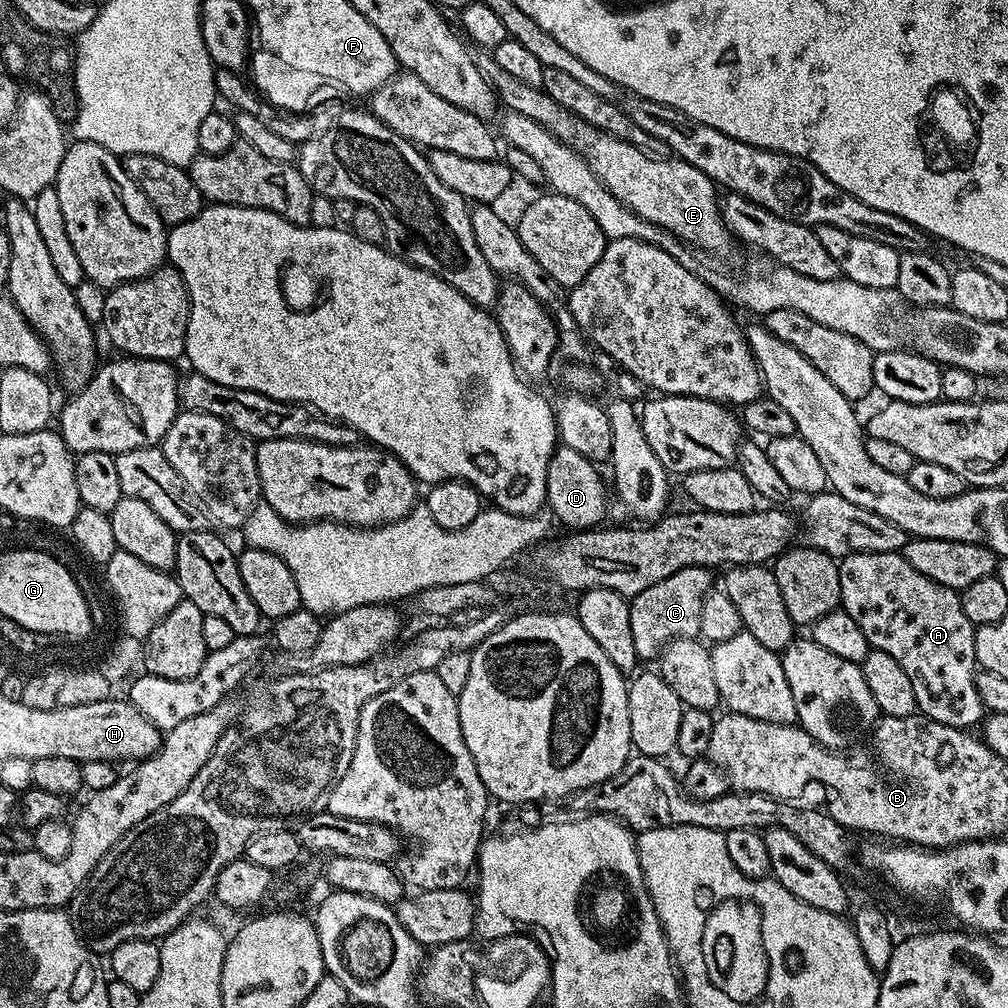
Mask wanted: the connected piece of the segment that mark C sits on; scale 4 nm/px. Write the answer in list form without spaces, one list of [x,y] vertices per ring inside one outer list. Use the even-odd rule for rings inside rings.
[[[683,568],[631,597],[630,630],[634,634],[634,650],[641,661],[655,661],[673,640],[700,636],[703,600],[714,588],[712,576],[707,568]]]

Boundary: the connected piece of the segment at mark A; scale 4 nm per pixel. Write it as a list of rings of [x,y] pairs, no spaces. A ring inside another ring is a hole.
[[[851,552],[839,561],[839,607],[862,629],[872,648],[890,654],[898,666],[906,670],[914,686],[914,698],[919,715],[951,728],[972,730],[985,719],[986,709],[976,685],[976,651],[974,638],[977,625],[966,618],[957,589],[947,588],[926,574],[918,574],[900,552]]]

